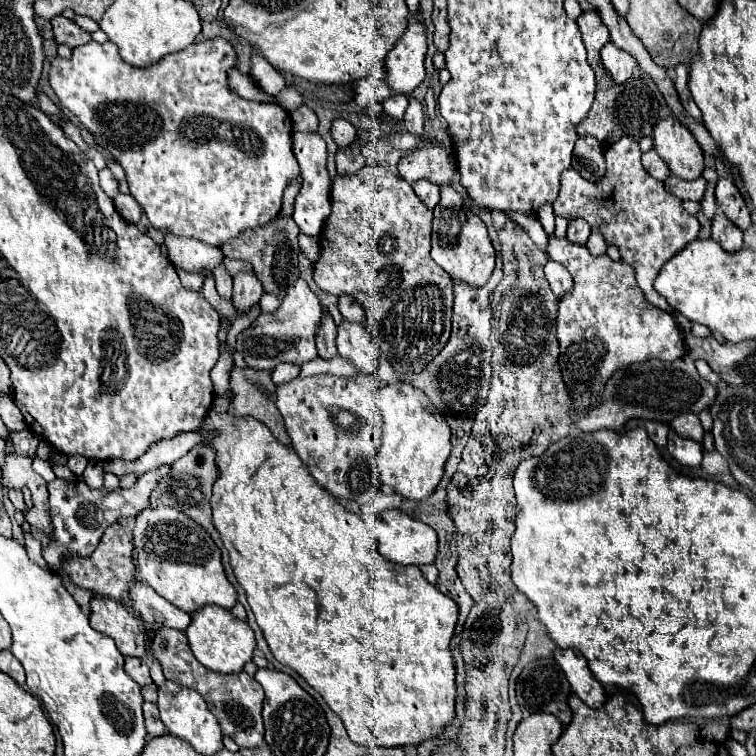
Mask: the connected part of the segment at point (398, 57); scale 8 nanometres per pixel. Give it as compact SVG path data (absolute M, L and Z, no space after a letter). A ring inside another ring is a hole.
M420 13L408 15L408 27L396 41L396 47L388 53L388 85L396 93L410 95L424 79L424 55L426 55L426 25Z

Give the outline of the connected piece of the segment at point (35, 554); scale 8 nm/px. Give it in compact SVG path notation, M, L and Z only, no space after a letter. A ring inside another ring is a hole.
M26 533L26 551L28 551L28 557L40 565L40 567L46 567L46 561L42 557L42 547L40 547L40 541L36 541L30 533Z

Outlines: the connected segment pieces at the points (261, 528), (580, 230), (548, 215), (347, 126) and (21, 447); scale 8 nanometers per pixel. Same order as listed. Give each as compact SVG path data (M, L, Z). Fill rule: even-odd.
M214 409L208 411L204 417L200 429L200 435L204 435L204 445L214 449L216 453L216 467L220 477L214 483L212 491L212 523L218 529L224 547L230 555L230 565L234 571L234 577L242 585L242 589L248 595L248 605L252 607L252 613L256 617L256 623L264 631L264 639L270 645L270 651L274 657L282 663L294 669L300 677L306 679L308 685L312 685L324 701L330 705L330 709L342 719L346 725L346 731L350 739L358 745L366 747L402 747L402 745L418 745L428 737L436 737L454 717L454 699L456 699L456 683L454 683L454 659L450 653L450 639L454 635L454 625L458 621L458 607L456 601L442 595L436 585L428 583L418 567L400 567L398 563L392 563L390 559L384 559L380 555L378 543L370 537L366 531L366 525L360 517L346 511L336 497L320 487L314 477L308 473L308 467L304 461L296 455L296 451L284 443L280 443L272 431L260 423L254 417L238 417L234 413L218 413Z
M574 219L568 225L568 241L570 243L578 243L578 245L586 245L590 237L590 227L588 223L584 223L584 219Z
M544 205L544 207L540 207L540 211L538 211L538 219L540 219L544 231L546 231L548 235L552 235L552 233L554 233L554 213L552 213L552 205Z
M334 119L332 121L332 139L340 145L340 147L348 147L356 137L356 129L352 123L348 123L346 119Z
M30 429L10 431L8 437L12 441L12 447L14 447L14 453L16 455L34 455L36 453L36 447L40 443L40 437L36 433L32 433Z

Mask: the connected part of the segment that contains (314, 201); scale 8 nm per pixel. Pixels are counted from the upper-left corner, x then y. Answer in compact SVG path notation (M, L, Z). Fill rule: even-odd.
M294 131L292 135L294 139L294 155L304 171L304 181L302 181L302 187L296 195L296 205L294 205L294 221L296 225L300 227L302 233L306 235L320 235L322 231L322 225L326 223L330 211L332 211L332 205L330 205L330 189L332 189L332 179L328 177L328 171L326 171L326 141L322 139L322 135L318 131L306 131L306 133L300 133L300 131Z

